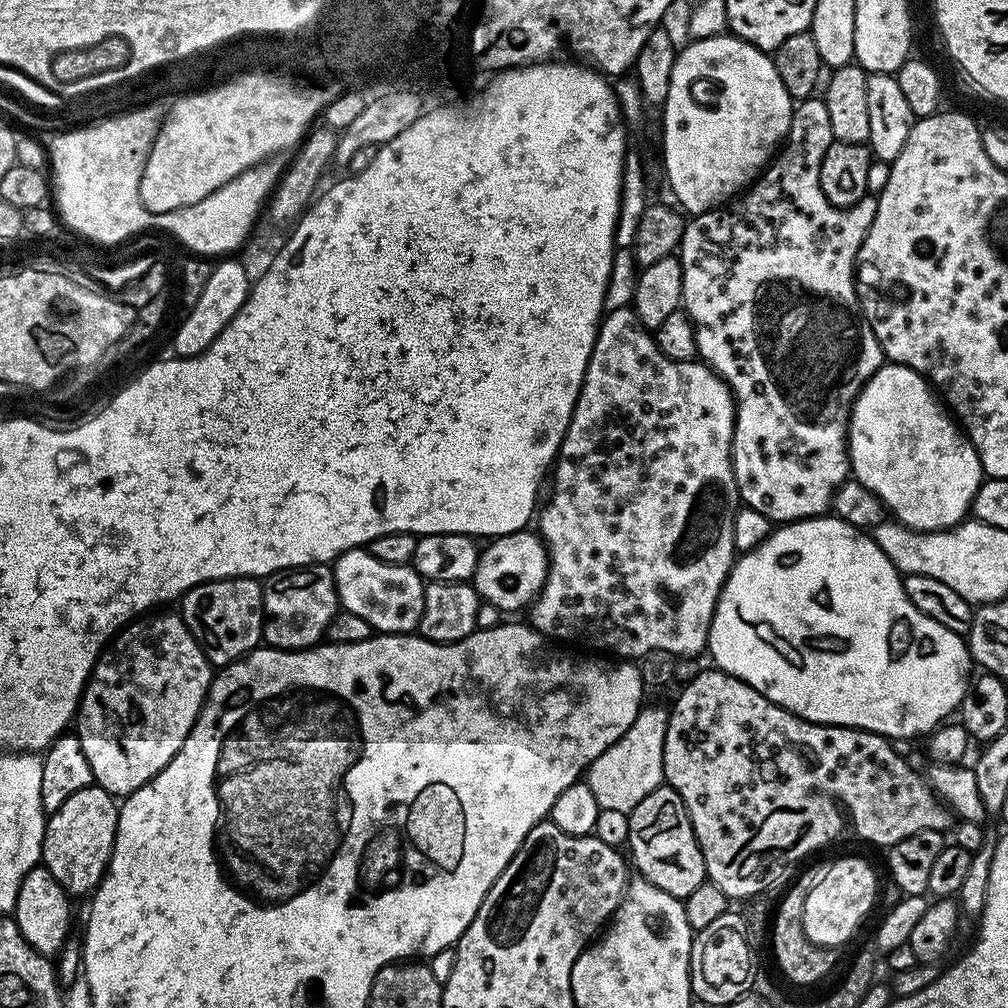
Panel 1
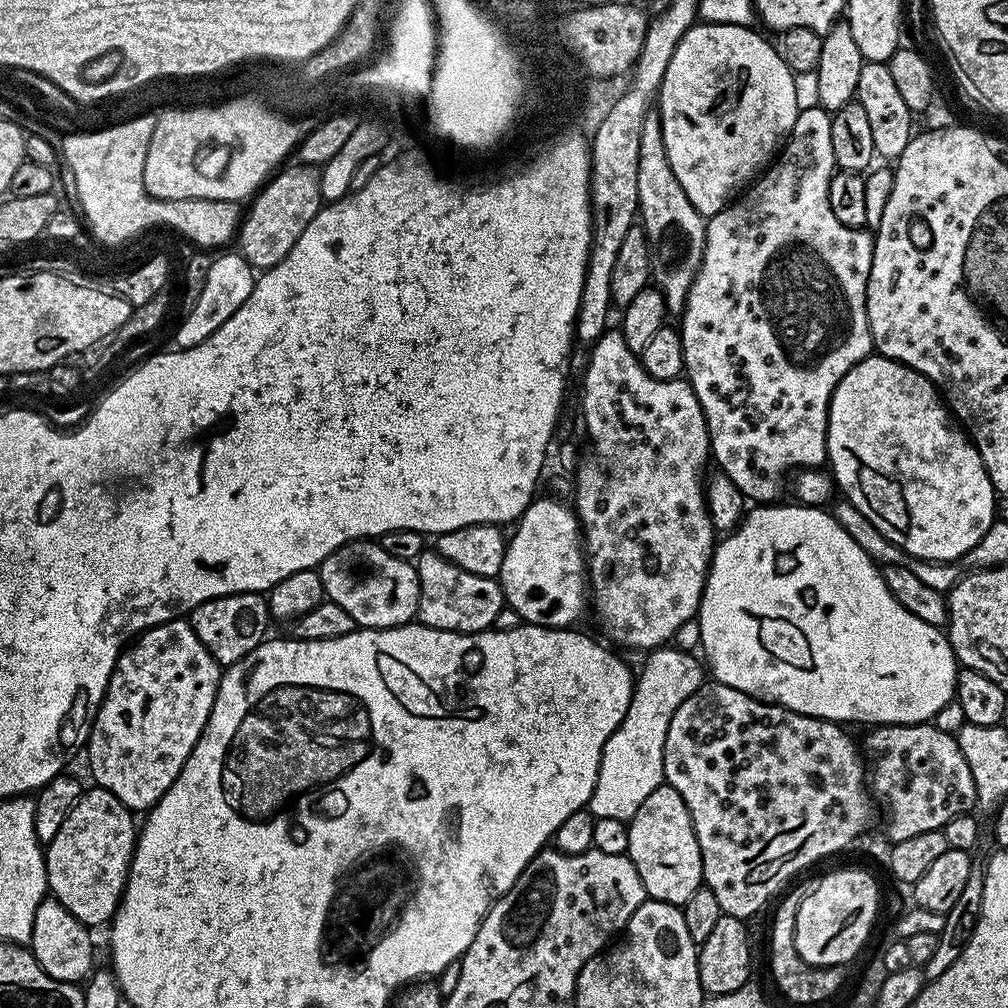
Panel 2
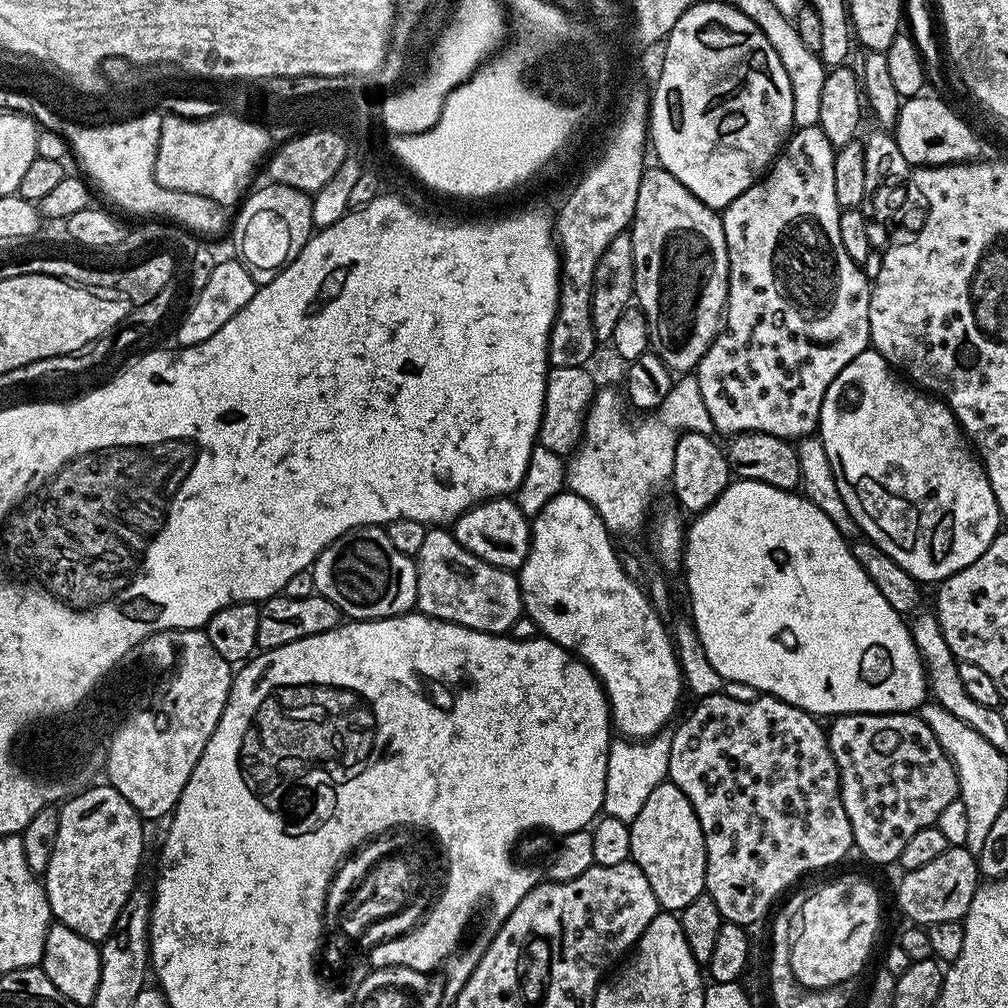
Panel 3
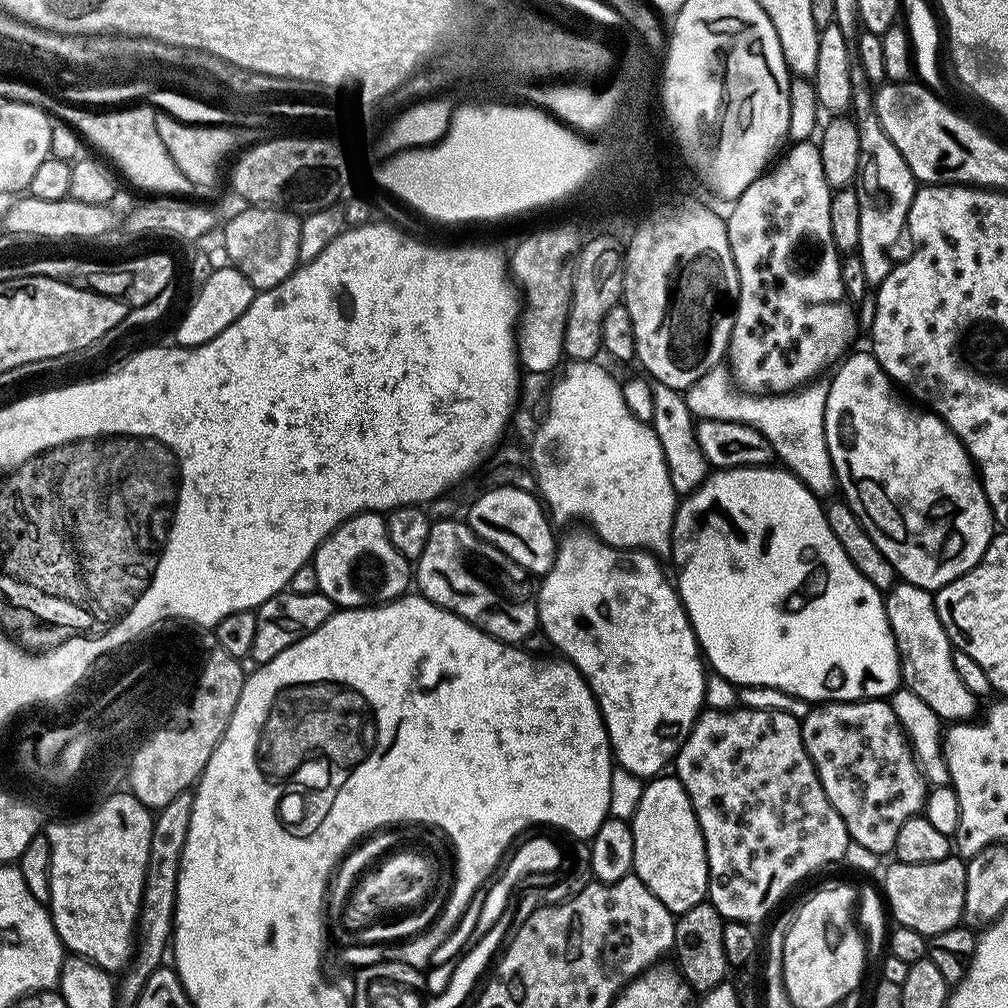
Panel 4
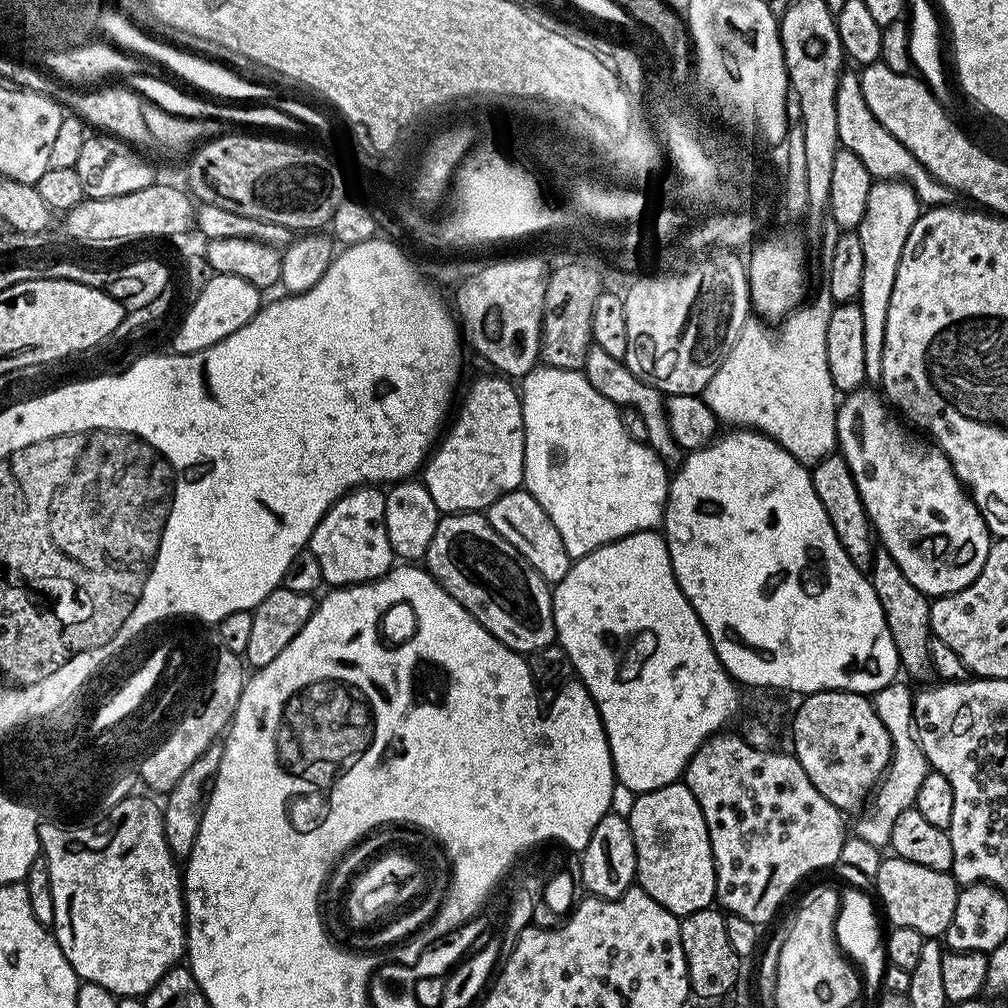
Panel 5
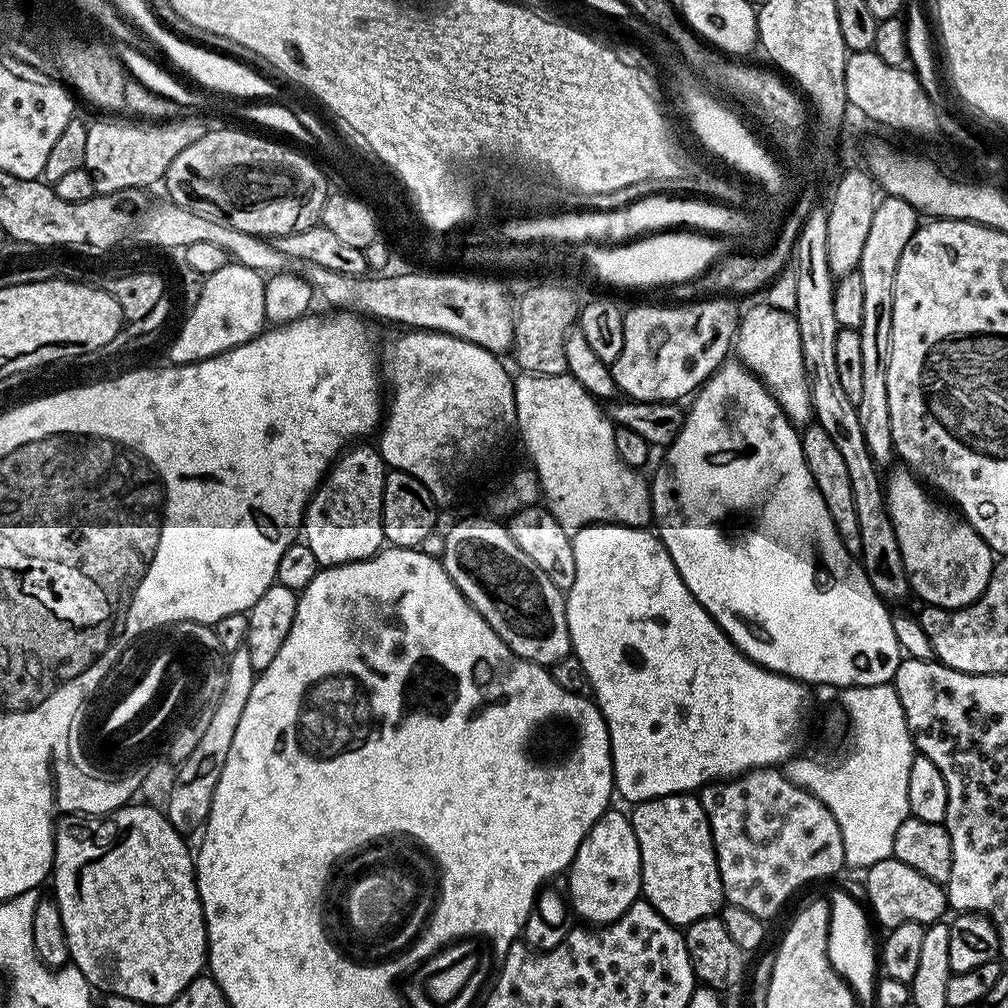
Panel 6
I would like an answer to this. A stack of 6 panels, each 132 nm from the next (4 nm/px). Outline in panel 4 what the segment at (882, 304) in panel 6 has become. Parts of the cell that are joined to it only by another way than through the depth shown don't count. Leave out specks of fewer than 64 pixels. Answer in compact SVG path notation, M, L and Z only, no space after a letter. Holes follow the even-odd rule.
M859 62L852 65L851 109L854 111L860 143L860 170L854 188L858 198L858 214L862 214L858 229L858 255L866 274L866 282L869 286L878 286L886 274L890 274L893 266L893 261L888 260L888 248L899 242L900 235L905 235L908 211L916 197L918 181L910 166L906 166L906 158L898 154L898 146L894 146L886 130L882 130L882 122L878 122L874 88Z

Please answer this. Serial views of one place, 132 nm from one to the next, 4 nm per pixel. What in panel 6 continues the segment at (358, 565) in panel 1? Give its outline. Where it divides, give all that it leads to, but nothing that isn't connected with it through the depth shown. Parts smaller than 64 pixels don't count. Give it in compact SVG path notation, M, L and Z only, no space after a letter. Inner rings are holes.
M352 448L328 470L319 488L312 493L302 525L303 543L310 546L321 568L333 568L359 560L369 560L385 547L382 527L382 494L386 465L379 451Z

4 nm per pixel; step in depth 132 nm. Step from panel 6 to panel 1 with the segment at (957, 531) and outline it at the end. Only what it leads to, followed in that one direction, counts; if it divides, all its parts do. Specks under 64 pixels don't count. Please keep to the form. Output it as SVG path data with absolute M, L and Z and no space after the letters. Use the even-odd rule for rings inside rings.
M885 362L880 365L880 369L867 380L864 389L856 395L856 401L852 404L852 416L848 420L848 462L851 475L866 490L870 490L880 501L885 509L892 512L897 521L905 528L913 528L915 532L945 532L947 528L954 528L958 524L963 524L966 517L971 513L972 503L978 494L980 485L984 483L986 477L984 467L980 464L980 459L976 453L976 447L962 431L959 423L950 415L949 409L942 403L941 397L937 395L931 384L924 377L919 376L913 368L908 368L904 364L894 364Z

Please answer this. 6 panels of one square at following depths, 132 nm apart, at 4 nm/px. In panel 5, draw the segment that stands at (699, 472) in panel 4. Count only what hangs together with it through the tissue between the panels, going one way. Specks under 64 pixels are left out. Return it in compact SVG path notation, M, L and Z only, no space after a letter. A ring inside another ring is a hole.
M595 346L586 354L586 362L582 371L584 377L590 382L590 386L594 386L594 390L598 390L598 394L602 394L602 398L610 398L616 401L617 405L633 408L638 410L638 414L642 414L642 422L646 422L646 443L649 448L656 451L656 455L661 460L671 462L671 460L679 461L681 459L682 450L674 442L674 434L670 434L670 422L666 422L665 393L635 376L624 365L623 360L610 358L610 354L606 354L606 350Z

